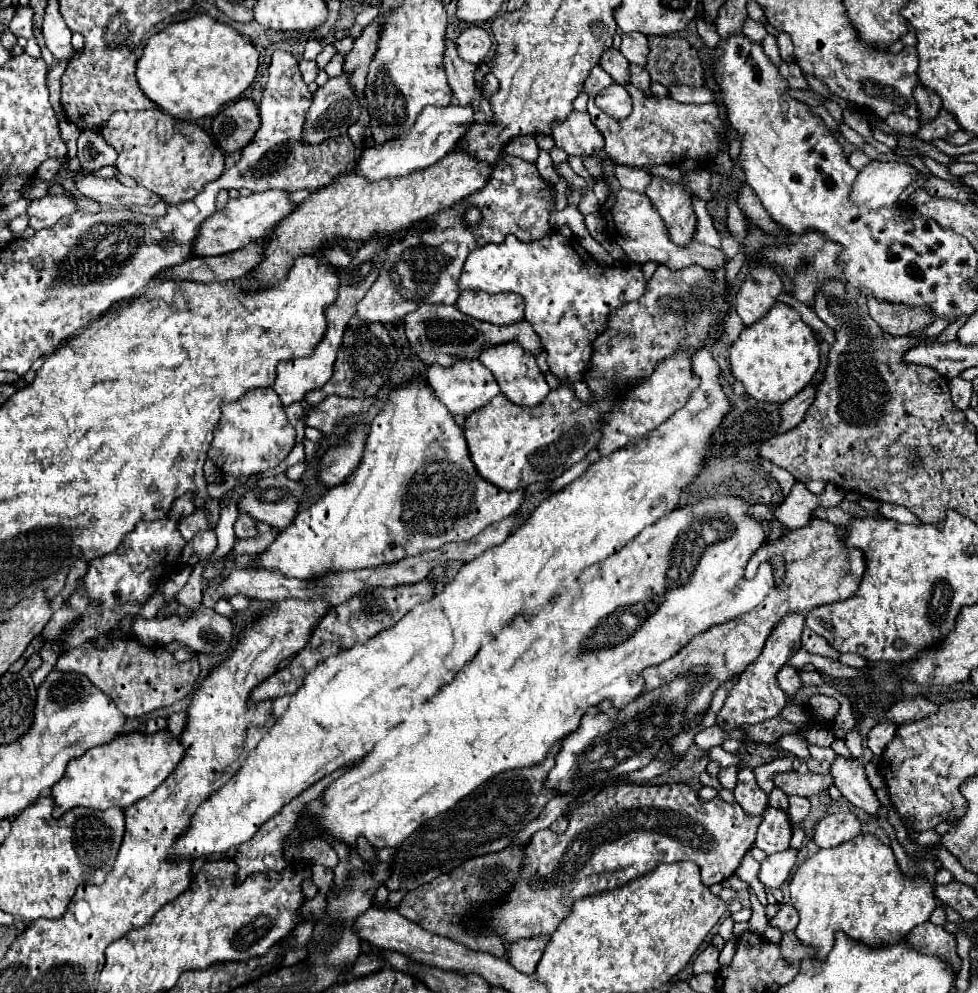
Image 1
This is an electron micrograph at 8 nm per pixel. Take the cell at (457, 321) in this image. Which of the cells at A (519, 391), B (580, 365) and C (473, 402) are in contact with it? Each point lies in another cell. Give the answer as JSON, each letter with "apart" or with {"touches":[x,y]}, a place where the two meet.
{"A":{"touches":[508,342]},"B":{"touches":[536,333]},"C":{"touches":[454,364]}}

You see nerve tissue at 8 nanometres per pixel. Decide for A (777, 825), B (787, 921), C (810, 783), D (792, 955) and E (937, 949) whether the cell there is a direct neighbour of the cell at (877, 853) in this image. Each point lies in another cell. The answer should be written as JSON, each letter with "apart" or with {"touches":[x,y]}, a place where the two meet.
{"A":"apart","B":{"touches":[797,914]},"C":"apart","D":{"touches":[804,944]},"E":{"touches":[913,928]}}

